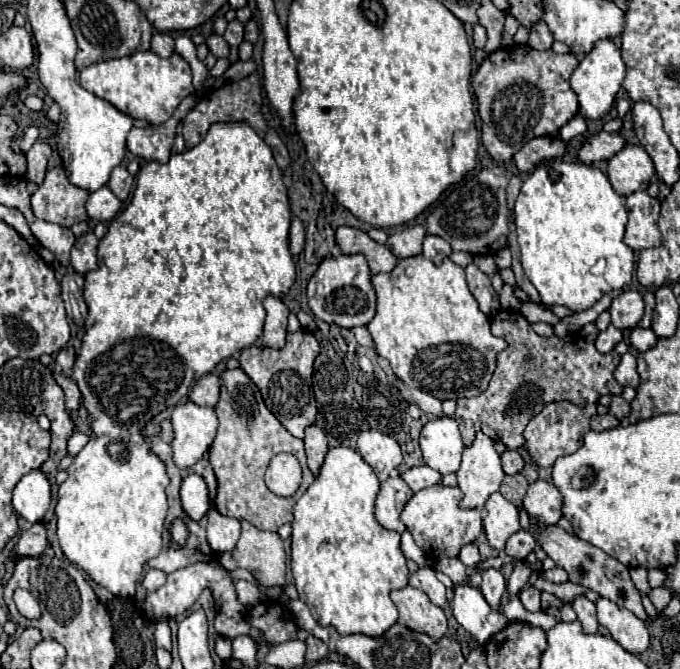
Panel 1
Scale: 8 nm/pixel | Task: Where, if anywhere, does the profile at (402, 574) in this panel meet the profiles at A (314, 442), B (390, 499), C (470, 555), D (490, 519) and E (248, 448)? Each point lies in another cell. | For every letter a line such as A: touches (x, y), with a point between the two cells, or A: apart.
A: touches (322, 463)
B: touches (375, 517)
C: apart
D: apart
E: touches (299, 498)

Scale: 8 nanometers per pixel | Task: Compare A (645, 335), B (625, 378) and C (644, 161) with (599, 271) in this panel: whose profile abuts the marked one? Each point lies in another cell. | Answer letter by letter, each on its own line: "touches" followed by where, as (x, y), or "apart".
A: apart
B: apart
C: touches (612, 186)

